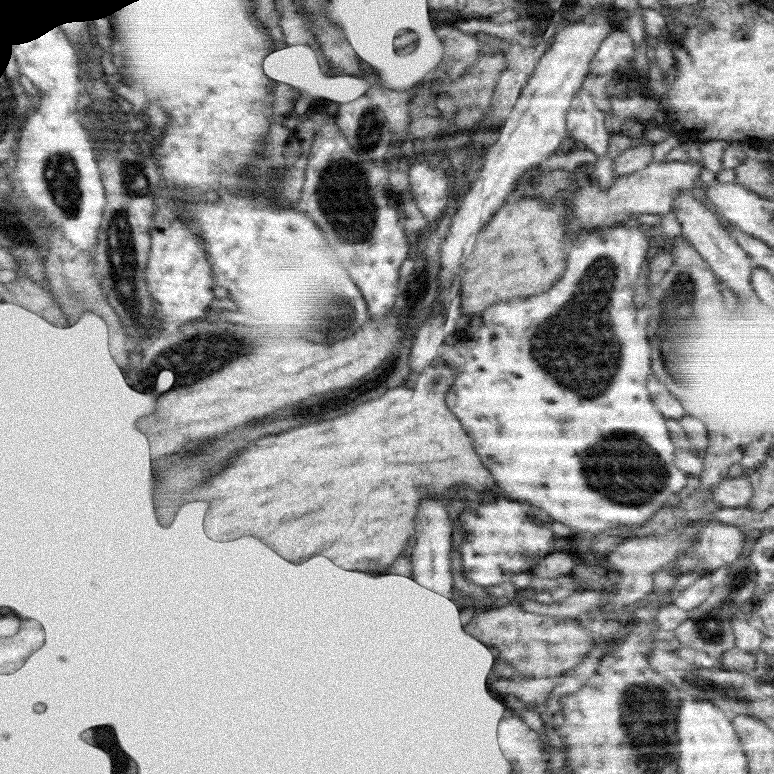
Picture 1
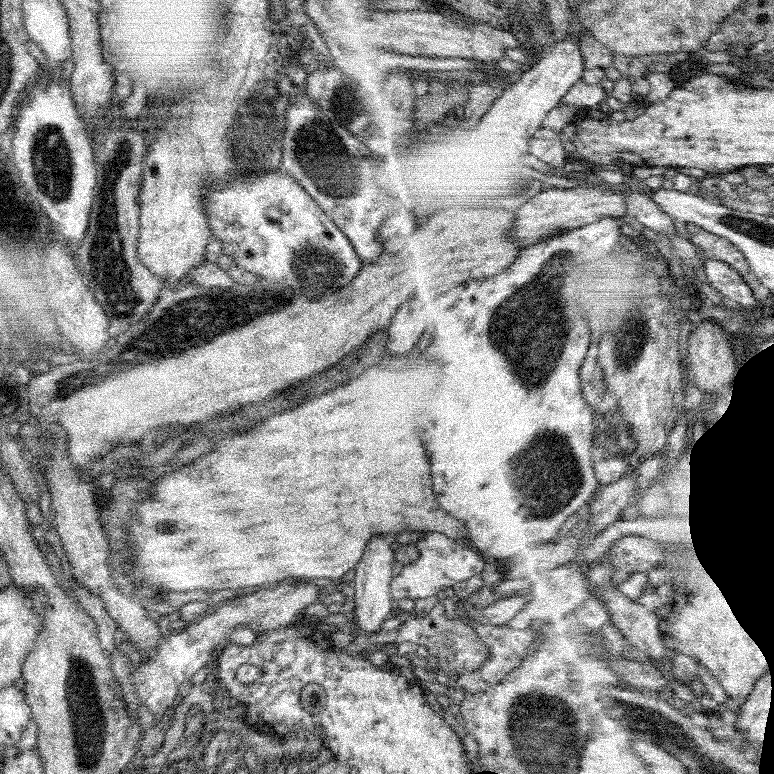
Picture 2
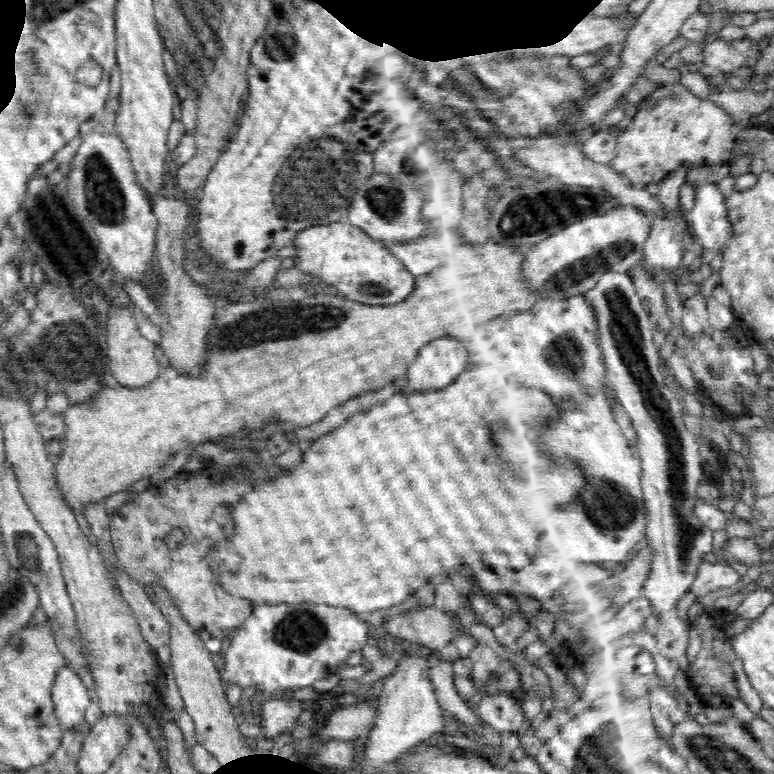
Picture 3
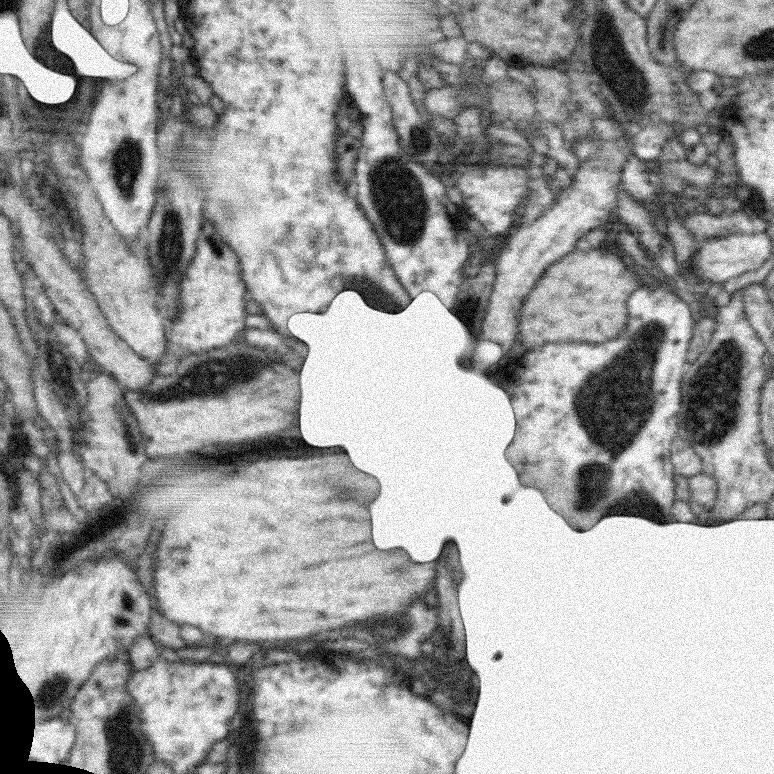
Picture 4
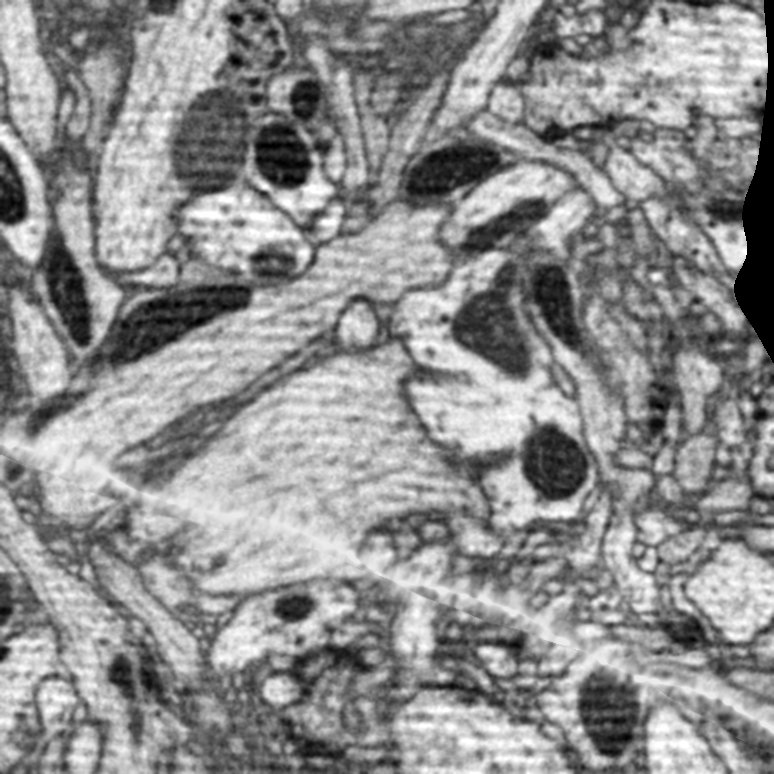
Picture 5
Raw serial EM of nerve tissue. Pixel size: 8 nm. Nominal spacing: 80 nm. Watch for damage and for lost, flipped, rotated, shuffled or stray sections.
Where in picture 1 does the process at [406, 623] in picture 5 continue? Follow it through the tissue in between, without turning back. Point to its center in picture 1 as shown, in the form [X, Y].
[430, 560]

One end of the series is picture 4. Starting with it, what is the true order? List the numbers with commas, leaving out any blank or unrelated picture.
4, 1, 2, 5, 3

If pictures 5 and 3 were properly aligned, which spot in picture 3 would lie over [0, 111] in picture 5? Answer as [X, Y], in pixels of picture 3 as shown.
[111, 113]

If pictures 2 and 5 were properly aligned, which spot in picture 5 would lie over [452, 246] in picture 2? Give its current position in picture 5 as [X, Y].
[405, 246]

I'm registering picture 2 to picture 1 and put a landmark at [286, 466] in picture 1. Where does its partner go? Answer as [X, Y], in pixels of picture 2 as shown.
[256, 456]

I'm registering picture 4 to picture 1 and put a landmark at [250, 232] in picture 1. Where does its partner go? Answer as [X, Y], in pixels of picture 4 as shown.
[298, 239]

